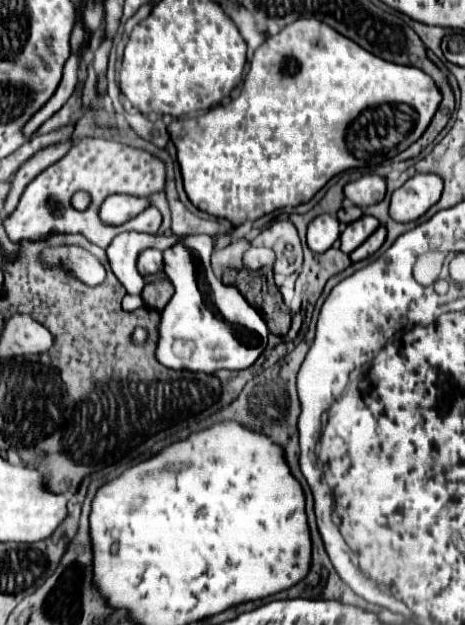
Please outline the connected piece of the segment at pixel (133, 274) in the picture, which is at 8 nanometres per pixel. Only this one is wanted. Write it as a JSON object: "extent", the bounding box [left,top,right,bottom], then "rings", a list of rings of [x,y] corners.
{"extent":[106,231,182,295],"rings":[[[130,231],[130,233],[120,233],[112,241],[112,245],[106,249],[108,261],[110,261],[114,275],[118,277],[118,281],[128,291],[128,295],[140,295],[142,289],[144,289],[144,279],[136,268],[138,253],[148,249],[148,247],[166,251],[168,247],[176,245],[180,239],[182,237],[178,237],[178,235],[172,235],[172,237],[166,237],[166,235],[156,237],[154,235],[152,237],[152,235],[146,235],[146,233]]]}

